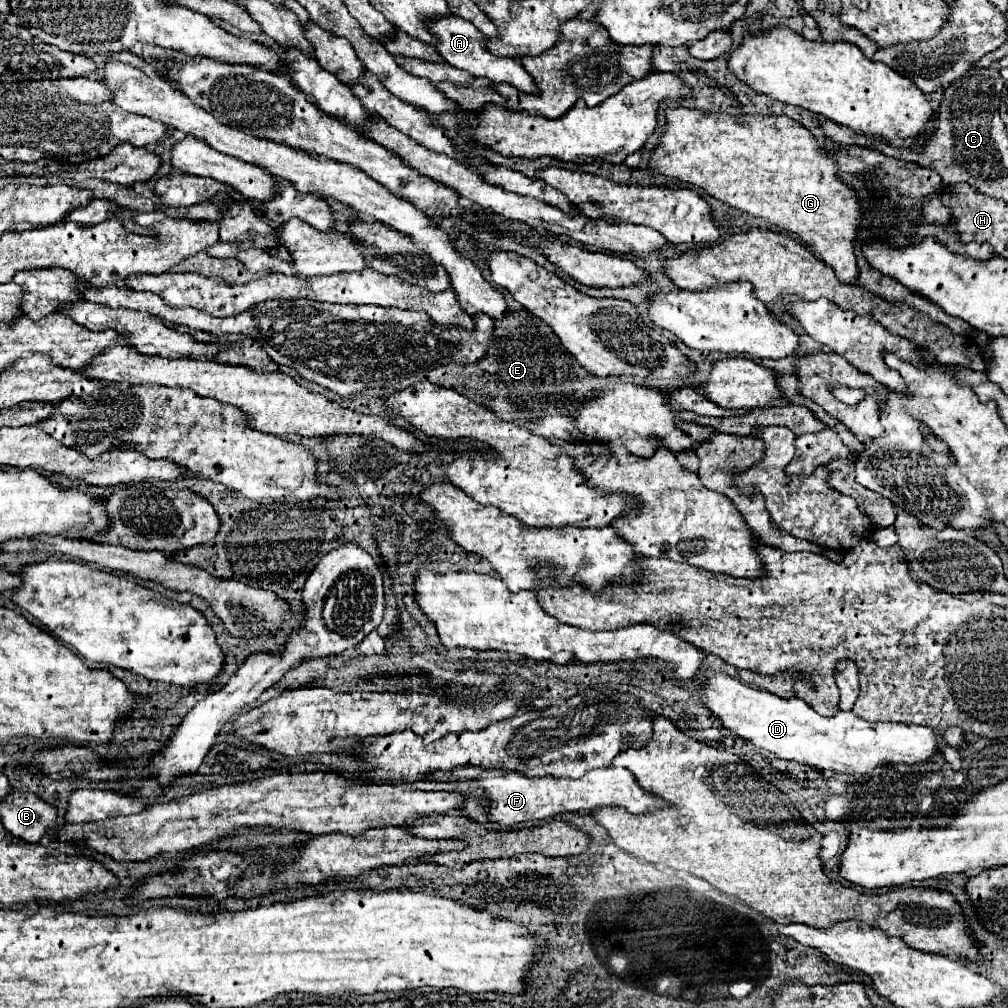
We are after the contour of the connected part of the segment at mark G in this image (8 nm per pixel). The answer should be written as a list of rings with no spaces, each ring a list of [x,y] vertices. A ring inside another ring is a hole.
[[[666,108],[664,134],[650,154],[650,170],[660,172],[668,178],[688,182],[696,188],[706,190],[716,200],[734,206],[750,216],[764,218],[798,236],[804,244],[812,246],[822,260],[834,270],[834,274],[844,284],[856,284],[856,256],[854,240],[862,218],[860,200],[856,192],[850,190],[836,176],[836,164],[830,154],[826,154],[812,134],[788,116],[730,116],[730,114],[710,114],[698,108]]]

